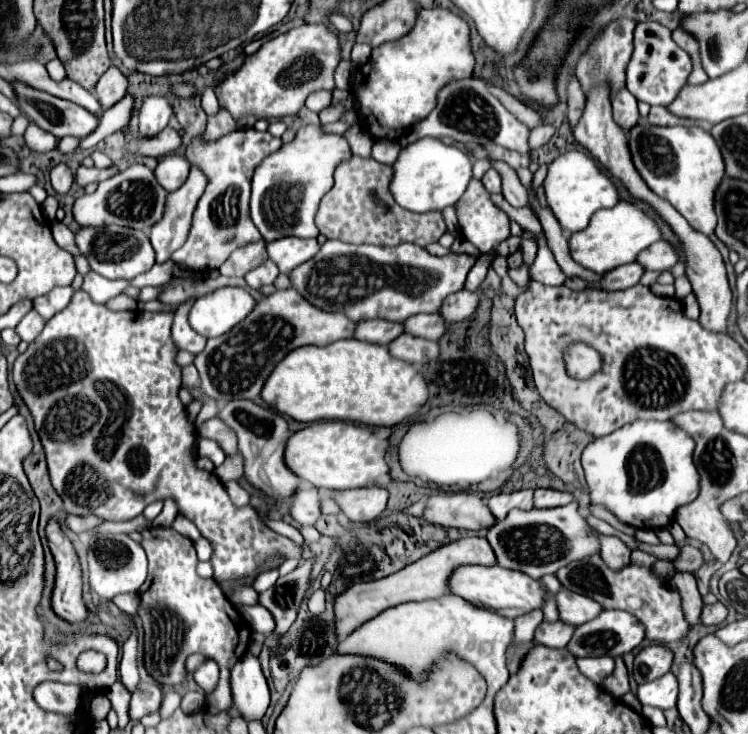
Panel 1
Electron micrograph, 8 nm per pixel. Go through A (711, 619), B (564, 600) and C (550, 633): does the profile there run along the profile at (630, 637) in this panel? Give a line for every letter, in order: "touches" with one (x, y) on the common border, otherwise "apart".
A: apart
B: touches (590, 619)
C: touches (571, 637)

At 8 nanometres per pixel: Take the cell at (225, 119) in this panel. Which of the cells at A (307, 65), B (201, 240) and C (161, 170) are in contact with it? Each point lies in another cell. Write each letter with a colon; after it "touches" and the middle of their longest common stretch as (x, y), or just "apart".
A: touches (229, 114)
B: touches (218, 139)
C: apart

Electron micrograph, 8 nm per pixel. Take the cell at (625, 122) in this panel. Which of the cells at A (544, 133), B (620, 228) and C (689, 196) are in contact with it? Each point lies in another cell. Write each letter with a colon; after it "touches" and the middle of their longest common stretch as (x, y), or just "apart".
A: apart
B: apart
C: touches (633, 124)

